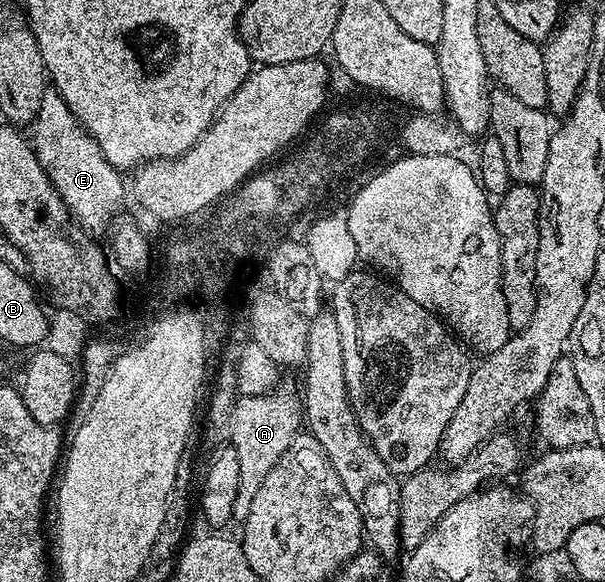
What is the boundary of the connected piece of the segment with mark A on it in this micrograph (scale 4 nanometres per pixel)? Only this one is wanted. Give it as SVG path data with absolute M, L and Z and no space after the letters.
M282 386L273 392L265 392L263 396L239 395L232 410L229 438L236 450L236 458L240 458L240 482L233 514L235 521L245 520L248 506L252 506L252 498L256 498L256 490L260 490L264 478L268 478L268 470L280 462L288 446L292 446L300 434L303 424L302 401L297 391L289 392Z

